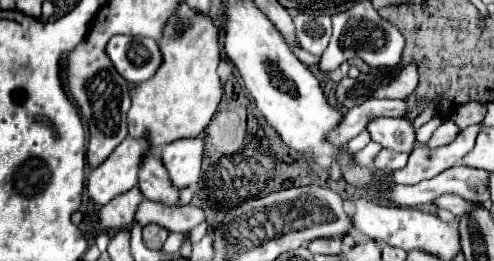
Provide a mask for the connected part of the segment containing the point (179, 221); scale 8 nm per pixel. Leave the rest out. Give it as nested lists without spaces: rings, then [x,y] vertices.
[[[142,200],[136,214],[134,214],[134,222],[140,226],[148,226],[148,224],[158,224],[162,228],[166,228],[168,232],[190,232],[194,226],[198,226],[200,222],[204,222],[204,210],[188,204],[188,206],[168,206],[162,202],[154,202],[154,200]]]

